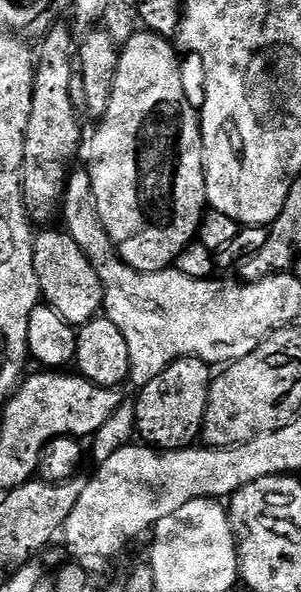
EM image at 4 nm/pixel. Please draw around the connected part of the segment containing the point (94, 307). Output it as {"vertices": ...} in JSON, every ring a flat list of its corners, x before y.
{"vertices":[[42,229,34,237,34,272,41,298,64,322,78,329,103,310,102,282,88,257,65,230]]}

